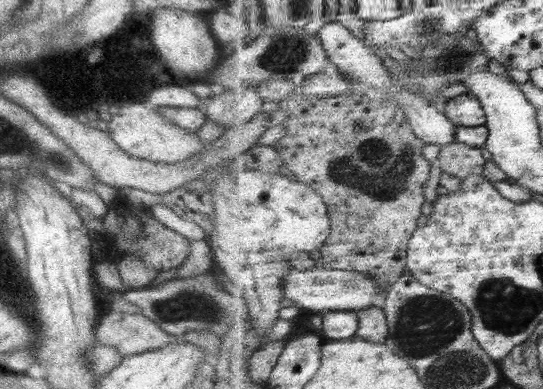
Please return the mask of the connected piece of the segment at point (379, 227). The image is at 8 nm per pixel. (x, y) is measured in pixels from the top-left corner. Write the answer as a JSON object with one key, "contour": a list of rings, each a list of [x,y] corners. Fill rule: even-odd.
{"contour":[[[340,71],[340,74],[344,79],[349,81],[351,91],[340,96],[328,96],[325,98],[303,96],[294,91],[290,92],[288,96],[273,106],[279,107],[289,113],[289,116],[282,123],[285,126],[283,136],[273,146],[280,152],[282,159],[285,161],[285,167],[289,171],[292,171],[293,175],[298,177],[298,181],[302,181],[304,185],[310,185],[310,189],[322,193],[322,199],[330,205],[329,217],[332,225],[332,233],[330,234],[329,240],[326,241],[324,247],[320,250],[320,266],[326,269],[352,270],[369,274],[369,277],[372,277],[377,285],[381,287],[381,294],[373,305],[382,308],[384,307],[384,303],[386,303],[389,289],[392,289],[392,285],[401,279],[409,264],[409,244],[414,232],[418,229],[420,217],[423,217],[422,207],[426,203],[424,187],[426,187],[426,183],[430,179],[430,161],[422,155],[422,149],[424,149],[424,145],[426,144],[425,141],[422,141],[422,138],[413,132],[408,117],[405,117],[405,110],[401,108],[401,105],[397,101],[390,99],[383,89],[376,89],[367,83],[359,83],[355,79],[351,79],[351,75],[348,75],[345,71]]]}

